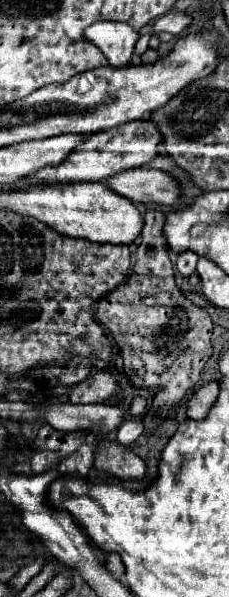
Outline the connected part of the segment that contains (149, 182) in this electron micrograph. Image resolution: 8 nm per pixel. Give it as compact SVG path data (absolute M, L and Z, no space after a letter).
M133 168L123 174L115 174L107 180L107 186L133 202L141 204L167 204L173 206L179 200L177 182L161 170L149 168Z

